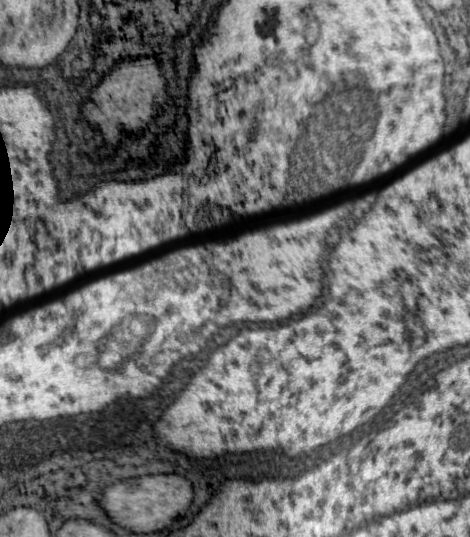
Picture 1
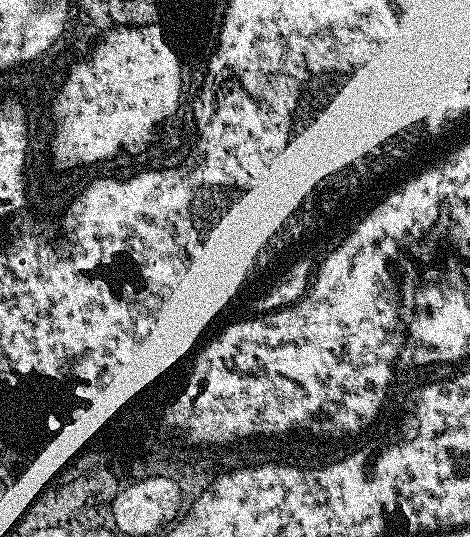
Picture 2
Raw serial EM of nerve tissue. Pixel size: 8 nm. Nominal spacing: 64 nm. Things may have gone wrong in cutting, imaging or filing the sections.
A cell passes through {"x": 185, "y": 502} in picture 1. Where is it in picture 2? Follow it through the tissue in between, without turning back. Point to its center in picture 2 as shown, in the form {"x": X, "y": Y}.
{"x": 144, "y": 509}

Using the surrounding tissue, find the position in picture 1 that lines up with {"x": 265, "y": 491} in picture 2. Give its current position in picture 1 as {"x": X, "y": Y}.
{"x": 260, "y": 491}

